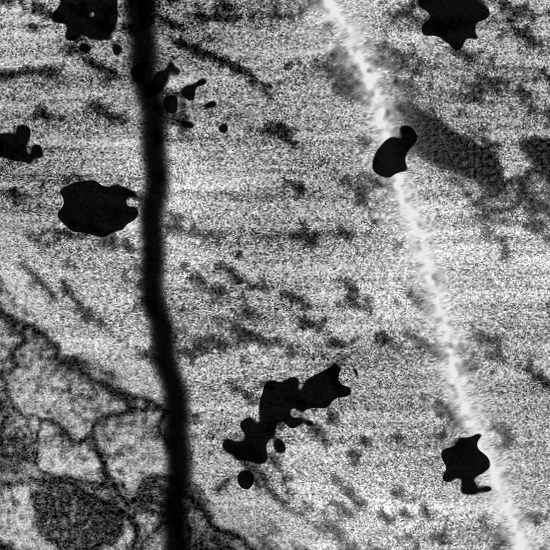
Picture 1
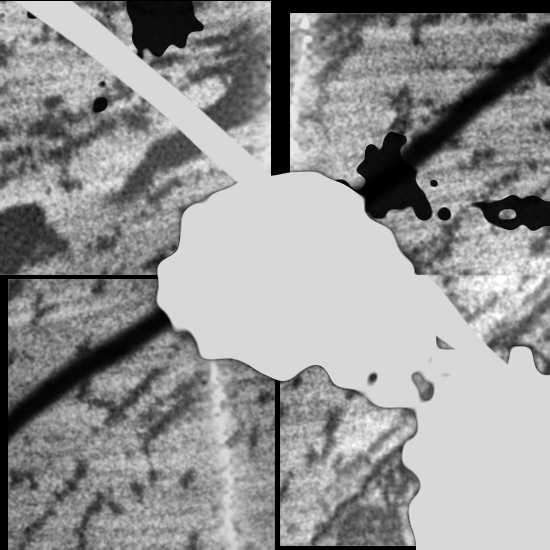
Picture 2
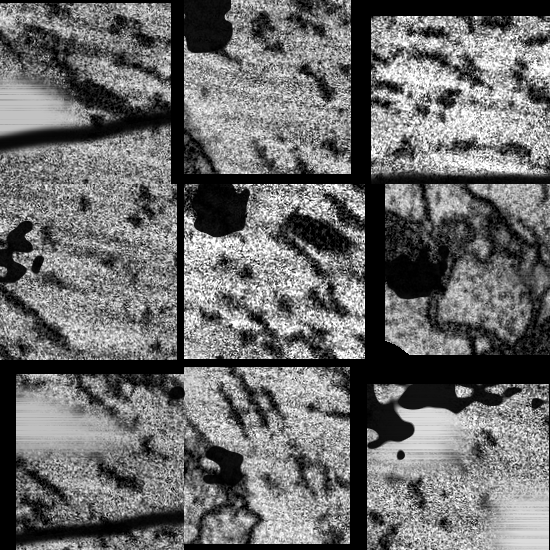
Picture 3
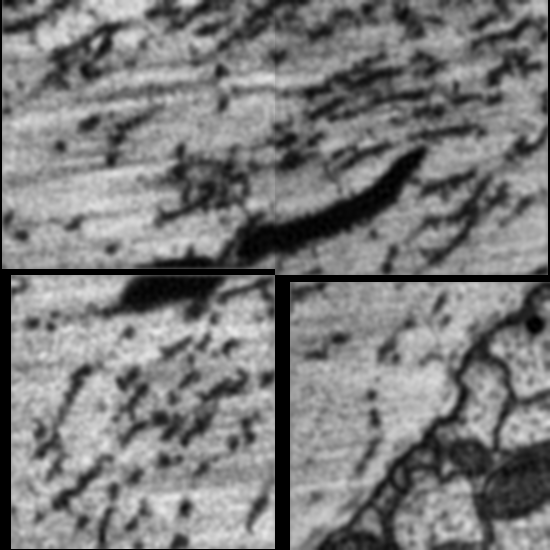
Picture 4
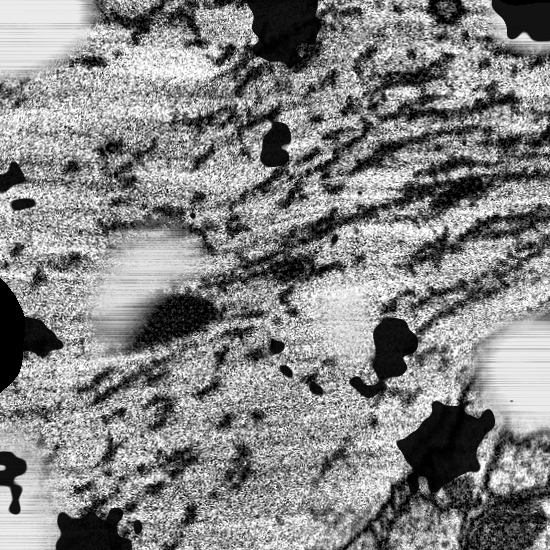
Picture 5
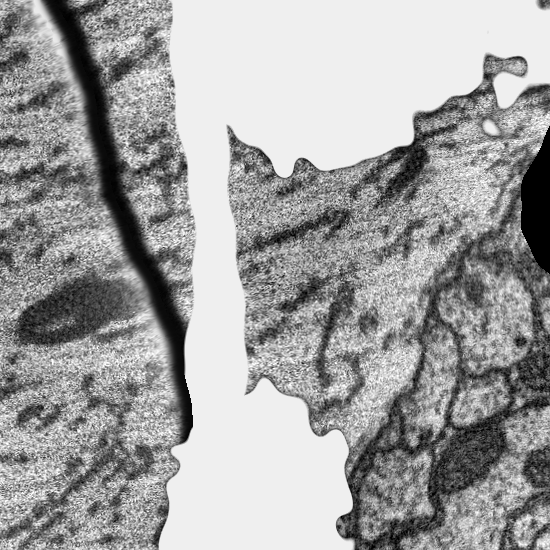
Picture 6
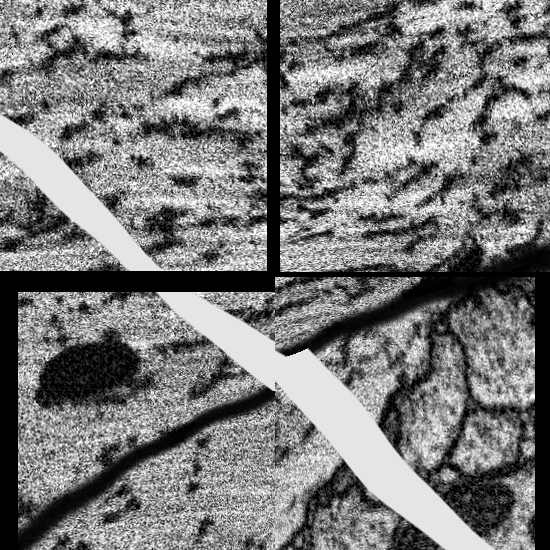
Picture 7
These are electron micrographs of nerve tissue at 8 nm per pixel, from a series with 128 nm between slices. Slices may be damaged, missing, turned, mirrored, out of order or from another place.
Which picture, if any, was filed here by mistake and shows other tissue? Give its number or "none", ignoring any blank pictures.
none

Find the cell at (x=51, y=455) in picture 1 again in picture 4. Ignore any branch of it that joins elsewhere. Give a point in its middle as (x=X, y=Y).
(x=541, y=422)

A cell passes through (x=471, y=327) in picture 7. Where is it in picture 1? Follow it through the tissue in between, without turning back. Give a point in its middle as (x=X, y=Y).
(x=40, y=386)

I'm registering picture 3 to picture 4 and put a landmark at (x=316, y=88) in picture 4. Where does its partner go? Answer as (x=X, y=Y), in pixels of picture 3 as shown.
(x=64, y=475)

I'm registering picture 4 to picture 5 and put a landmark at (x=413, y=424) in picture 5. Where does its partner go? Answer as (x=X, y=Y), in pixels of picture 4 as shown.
(x=409, y=402)

